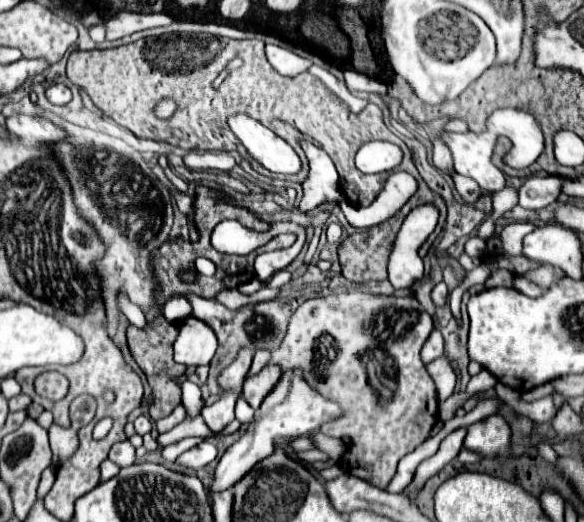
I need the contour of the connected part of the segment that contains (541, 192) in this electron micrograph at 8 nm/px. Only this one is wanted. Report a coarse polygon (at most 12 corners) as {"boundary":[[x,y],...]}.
{"boundary":[[531,175],[519,187],[523,209],[557,201],[561,177]]}

